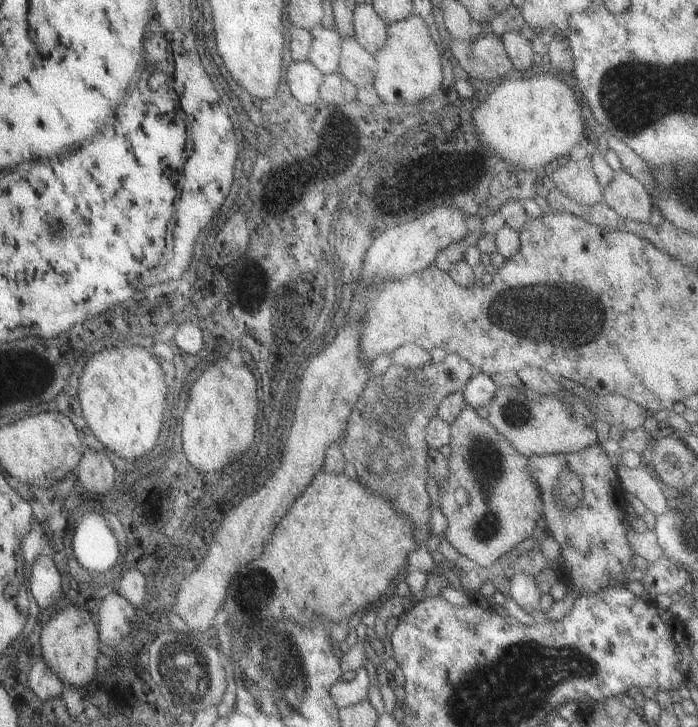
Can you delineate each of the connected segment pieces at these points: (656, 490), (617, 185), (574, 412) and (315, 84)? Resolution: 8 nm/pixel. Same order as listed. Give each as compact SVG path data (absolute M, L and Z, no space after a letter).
M645 461L634 469L620 464L616 475L624 492L633 494L653 516L656 517L666 509L668 499L663 496L665 485L659 482Z
M619 169L612 172L611 180L601 190L602 200L621 218L647 223L651 216L652 203L643 184Z
M508 385L497 387L493 398L484 408L487 422L502 434L511 448L526 457L557 453L572 453L597 442L593 430L596 422L593 412L587 408L581 397L565 392L563 398L541 396L526 388L509 388Z
M308 59L291 61L285 68L285 80L299 104L315 104L319 101L318 90L323 75Z

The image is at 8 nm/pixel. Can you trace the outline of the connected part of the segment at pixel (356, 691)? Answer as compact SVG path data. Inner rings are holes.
M363 667L356 670L352 680L343 681L338 679L328 689L331 702L340 709L366 700L369 688L368 681Z

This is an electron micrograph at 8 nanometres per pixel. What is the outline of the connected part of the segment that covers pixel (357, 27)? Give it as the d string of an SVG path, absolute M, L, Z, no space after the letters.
M359 3L355 5L352 14L353 38L364 48L375 56L377 50L385 44L386 24L380 16L371 8L370 3Z

